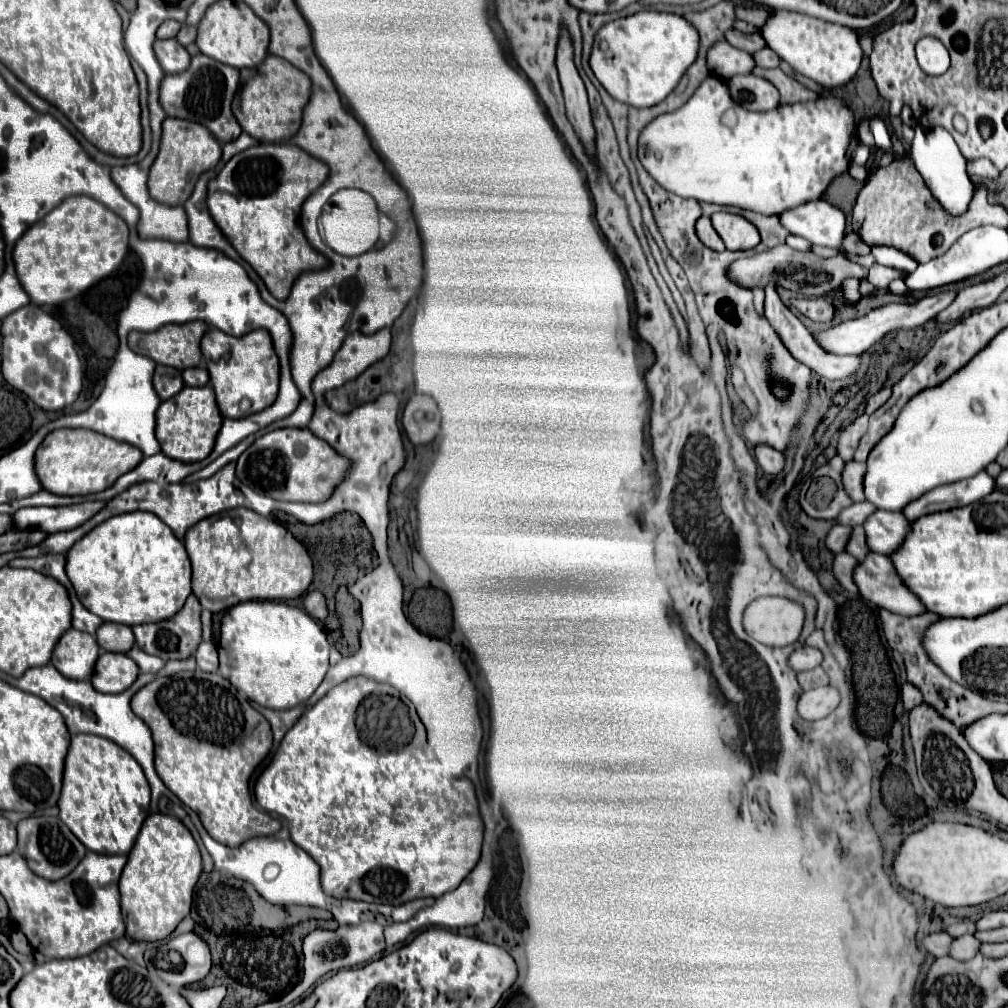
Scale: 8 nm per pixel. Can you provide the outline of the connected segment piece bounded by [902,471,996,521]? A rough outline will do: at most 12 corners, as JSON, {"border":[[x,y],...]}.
{"border":[[986,471],[940,485],[910,501],[914,521],[934,511],[970,505],[996,489]]}

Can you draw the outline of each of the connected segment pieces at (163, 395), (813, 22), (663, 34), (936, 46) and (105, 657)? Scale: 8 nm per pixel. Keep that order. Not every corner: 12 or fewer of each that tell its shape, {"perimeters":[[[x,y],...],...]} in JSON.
{"perimeters":[[[156,365],[152,383],[162,401],[184,387],[180,371]],[[790,11],[762,27],[768,47],[824,87],[856,75],[854,29]],[[640,11],[598,31],[590,67],[632,107],[666,99],[698,53],[680,15]],[[936,37],[916,43],[922,71],[942,75],[950,67],[948,49]],[[102,653],[90,683],[122,693],[138,675],[124,653]]]}

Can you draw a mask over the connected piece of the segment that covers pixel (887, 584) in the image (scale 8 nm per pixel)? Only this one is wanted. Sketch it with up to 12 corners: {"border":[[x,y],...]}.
{"border":[[868,553],[854,569],[864,599],[910,617],[926,611],[886,555]]}

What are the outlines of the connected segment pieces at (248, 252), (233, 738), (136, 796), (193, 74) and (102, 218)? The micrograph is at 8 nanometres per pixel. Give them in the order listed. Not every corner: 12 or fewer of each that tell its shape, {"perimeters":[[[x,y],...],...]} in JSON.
{"perimeters":[[[290,143],[234,155],[208,211],[276,299],[328,261],[300,207],[328,165]],[[218,673],[130,701],[154,767],[228,847],[282,823],[248,781],[270,723]],[[70,737],[58,809],[86,849],[128,855],[148,817],[130,753]],[[196,55],[166,75],[168,117],[206,125],[218,141],[242,129],[232,115],[238,69]],[[64,199],[14,245],[18,281],[58,305],[110,275],[128,227]]]}

